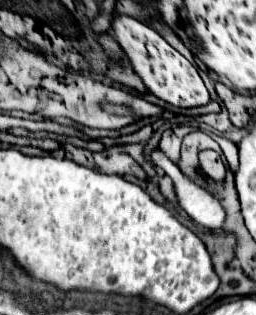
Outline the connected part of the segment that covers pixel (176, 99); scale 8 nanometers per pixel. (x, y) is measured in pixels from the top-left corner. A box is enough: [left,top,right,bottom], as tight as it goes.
[112,16,210,108]

